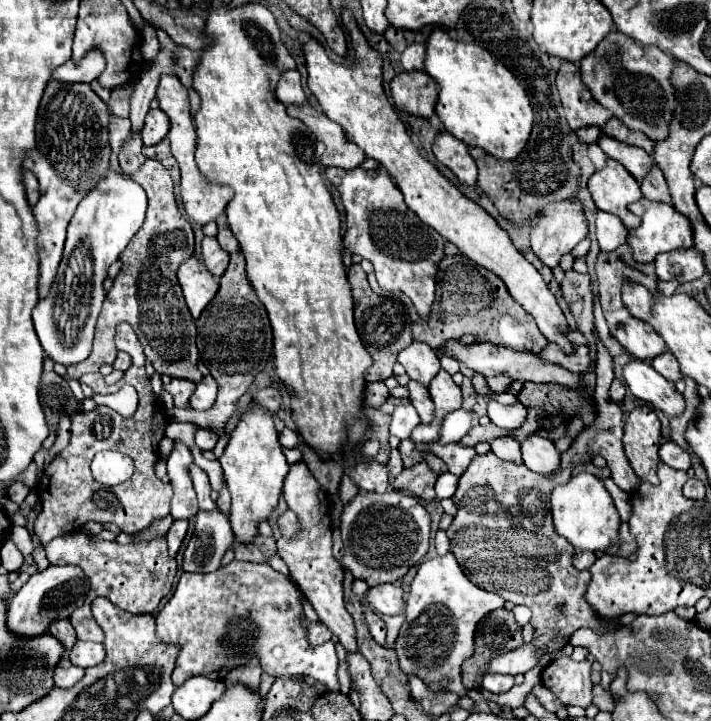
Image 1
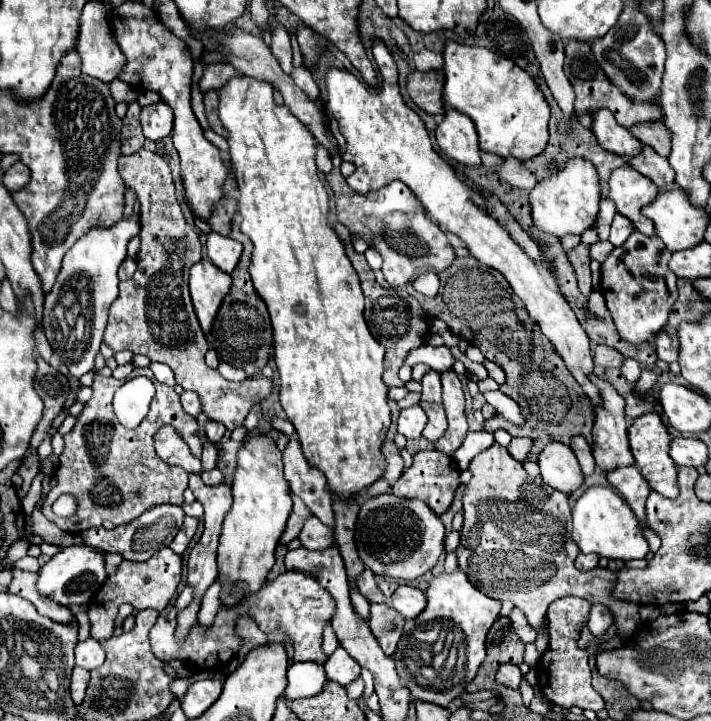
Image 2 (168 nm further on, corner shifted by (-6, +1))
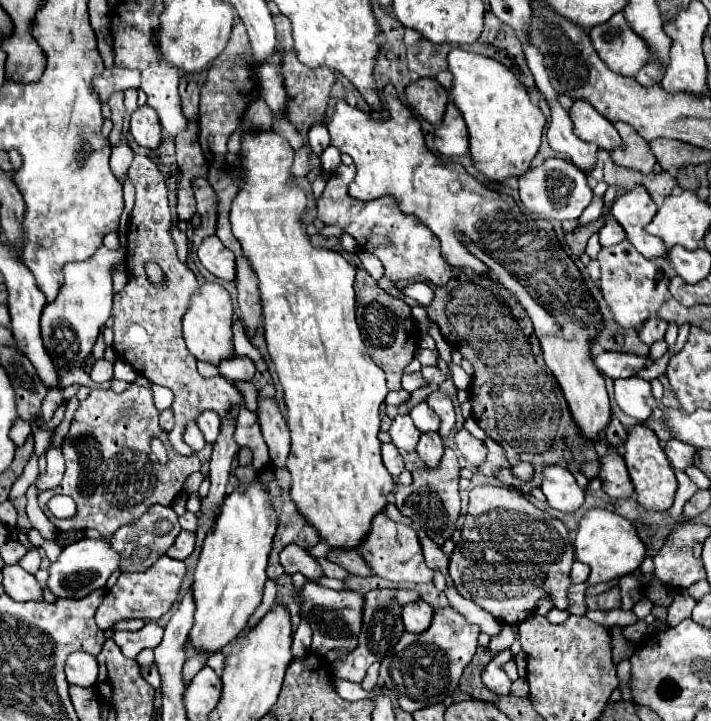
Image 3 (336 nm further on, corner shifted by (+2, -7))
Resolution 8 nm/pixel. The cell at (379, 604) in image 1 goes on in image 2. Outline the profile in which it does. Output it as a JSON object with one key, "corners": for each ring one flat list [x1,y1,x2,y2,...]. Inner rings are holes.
{"corners":[[399,586,391,598,391,606,401,612,405,618,417,618,419,612,425,608,427,596,415,586]]}

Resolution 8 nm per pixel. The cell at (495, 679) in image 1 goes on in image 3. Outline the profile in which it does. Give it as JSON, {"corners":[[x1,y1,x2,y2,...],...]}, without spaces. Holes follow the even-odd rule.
{"corners":[[505,650,497,658,493,658,483,670,483,684,495,694,509,694,511,690,511,680,503,670,503,664,509,660,511,660,511,652]]}

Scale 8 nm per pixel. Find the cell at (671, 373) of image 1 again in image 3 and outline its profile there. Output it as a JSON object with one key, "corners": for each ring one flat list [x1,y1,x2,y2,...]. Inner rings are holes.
{"corners":[[651,316,643,328,639,330,639,338,647,344,647,346,653,346,655,342,659,340,665,340,665,330,667,330,667,322,661,320,659,316]]}

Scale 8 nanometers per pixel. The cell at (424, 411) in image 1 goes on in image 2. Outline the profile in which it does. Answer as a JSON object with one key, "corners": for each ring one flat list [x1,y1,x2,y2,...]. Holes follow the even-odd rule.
{"corners":[[421,404,425,414,429,416,429,422,423,430,423,436,429,440,429,442,437,442,445,430,447,430,447,418,445,418,445,410,443,410,443,404]]}

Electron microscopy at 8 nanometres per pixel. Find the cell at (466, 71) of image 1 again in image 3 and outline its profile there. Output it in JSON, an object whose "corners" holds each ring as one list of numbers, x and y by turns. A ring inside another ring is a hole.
{"corners":[[453,48,447,56,447,62,453,74,451,102,459,108,469,128,471,158,475,168,481,170,489,180,499,182,525,174,539,150,545,128,545,116,531,102,525,86,503,64,481,54]]}

